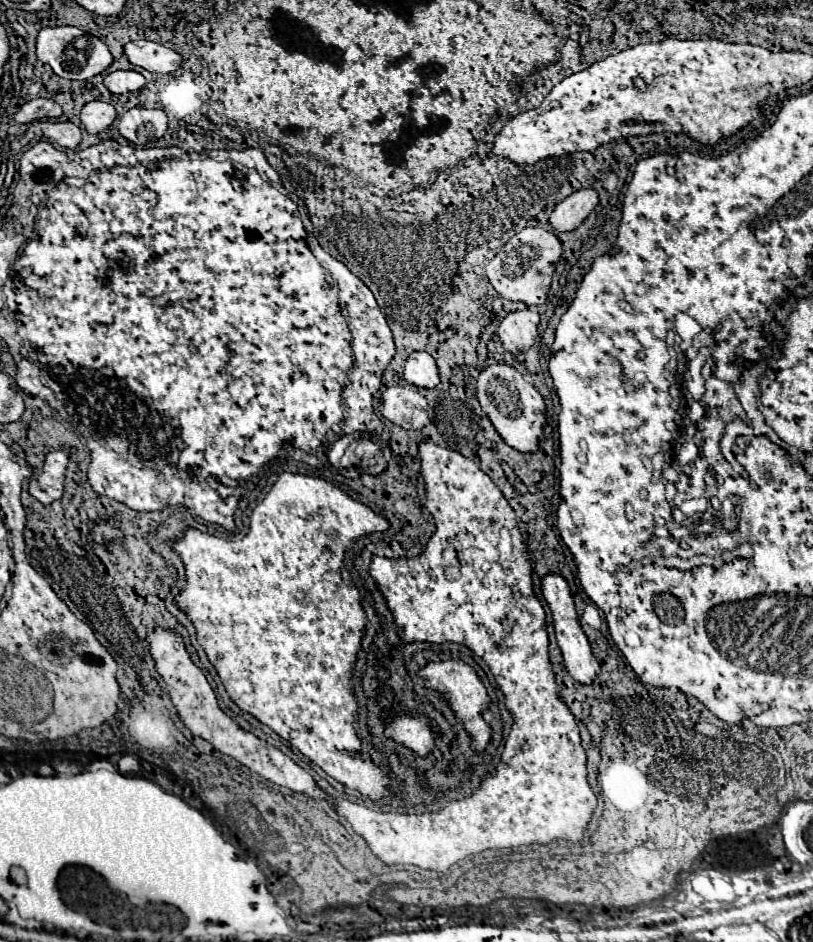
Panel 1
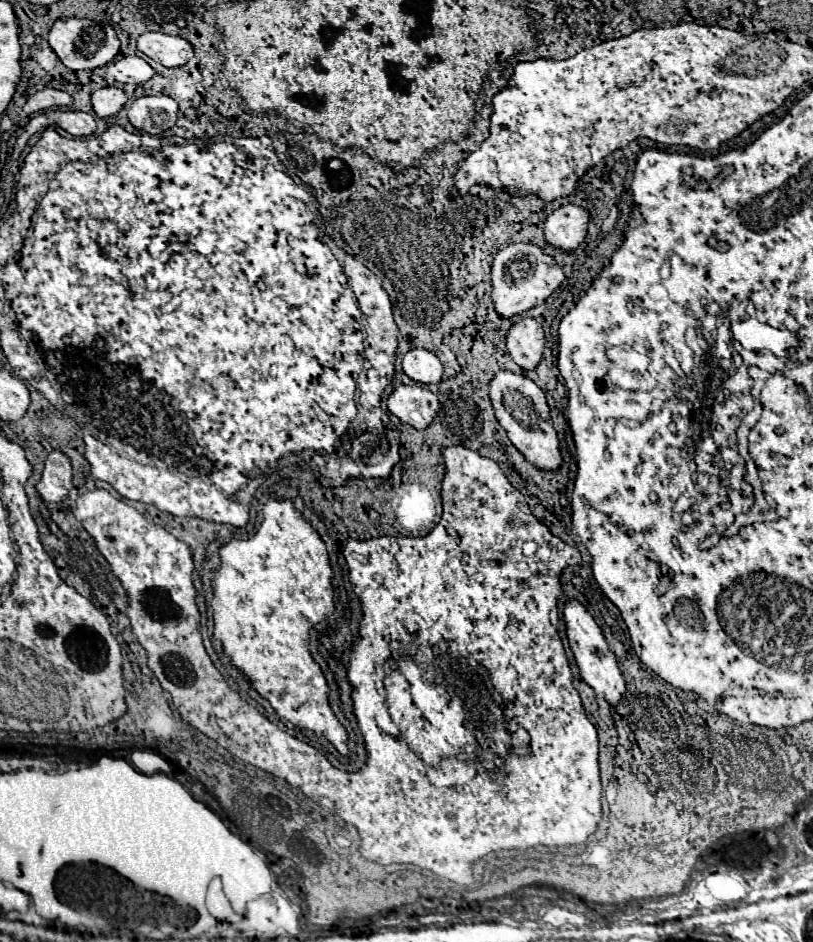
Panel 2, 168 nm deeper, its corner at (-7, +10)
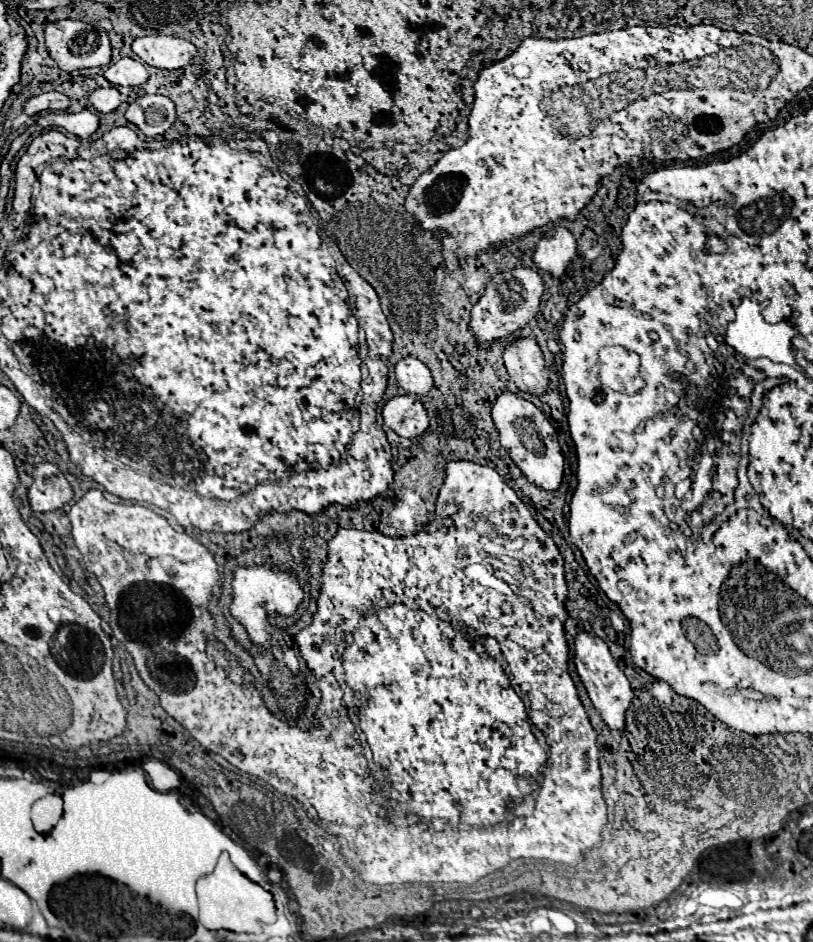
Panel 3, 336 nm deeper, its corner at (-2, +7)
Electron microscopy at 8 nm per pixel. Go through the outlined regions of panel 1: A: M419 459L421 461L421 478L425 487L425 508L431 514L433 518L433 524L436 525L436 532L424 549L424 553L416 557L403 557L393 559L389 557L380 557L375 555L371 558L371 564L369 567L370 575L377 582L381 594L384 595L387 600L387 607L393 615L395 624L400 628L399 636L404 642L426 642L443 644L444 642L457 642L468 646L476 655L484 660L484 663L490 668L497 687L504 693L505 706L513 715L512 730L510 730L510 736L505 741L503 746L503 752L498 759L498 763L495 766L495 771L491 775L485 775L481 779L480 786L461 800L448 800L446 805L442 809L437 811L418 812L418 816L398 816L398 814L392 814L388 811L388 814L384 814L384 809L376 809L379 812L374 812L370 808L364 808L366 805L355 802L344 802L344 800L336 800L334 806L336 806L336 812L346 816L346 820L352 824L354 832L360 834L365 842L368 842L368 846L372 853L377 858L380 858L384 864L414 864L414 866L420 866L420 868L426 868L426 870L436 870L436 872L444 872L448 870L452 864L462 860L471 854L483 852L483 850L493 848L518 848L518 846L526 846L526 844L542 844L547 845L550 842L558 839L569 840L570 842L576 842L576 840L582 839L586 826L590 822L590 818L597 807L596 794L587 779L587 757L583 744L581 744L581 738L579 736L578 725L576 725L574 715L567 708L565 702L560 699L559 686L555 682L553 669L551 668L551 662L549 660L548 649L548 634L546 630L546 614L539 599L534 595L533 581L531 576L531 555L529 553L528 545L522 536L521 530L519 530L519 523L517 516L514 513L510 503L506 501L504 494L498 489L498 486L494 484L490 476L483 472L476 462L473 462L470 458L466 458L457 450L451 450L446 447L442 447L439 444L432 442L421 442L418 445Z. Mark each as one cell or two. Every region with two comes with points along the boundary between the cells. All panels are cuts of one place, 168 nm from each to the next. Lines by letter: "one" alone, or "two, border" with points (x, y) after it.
A: one

